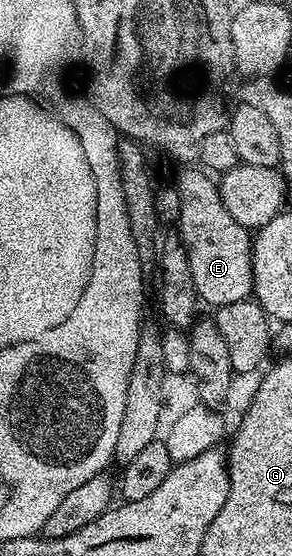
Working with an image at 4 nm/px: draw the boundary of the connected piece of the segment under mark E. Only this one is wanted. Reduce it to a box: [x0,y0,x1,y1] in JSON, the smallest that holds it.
[174,168,253,308]

